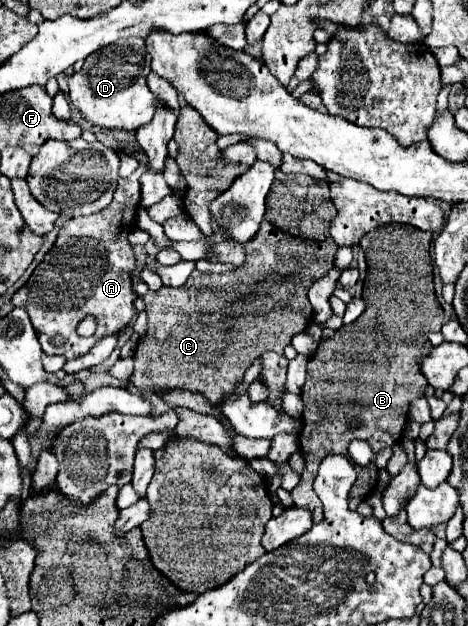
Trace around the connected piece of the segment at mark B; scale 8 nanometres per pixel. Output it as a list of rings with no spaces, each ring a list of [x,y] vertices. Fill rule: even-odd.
[[[386,224],[368,232],[360,246],[366,252],[368,260],[368,274],[364,280],[362,300],[366,310],[362,316],[352,322],[344,324],[332,338],[322,340],[314,356],[310,358],[310,370],[306,374],[306,382],[302,388],[304,400],[304,414],[302,414],[302,430],[298,434],[300,440],[300,454],[304,456],[304,472],[300,484],[290,492],[294,506],[306,508],[312,512],[314,522],[322,520],[322,502],[312,490],[314,476],[318,472],[320,462],[330,454],[348,456],[348,444],[356,438],[362,438],[370,444],[372,452],[380,452],[386,446],[396,444],[402,438],[404,424],[408,422],[408,406],[412,398],[418,398],[428,388],[426,378],[420,372],[418,358],[422,358],[422,348],[428,342],[430,332],[440,332],[444,326],[444,310],[436,300],[434,292],[434,268],[430,258],[430,242],[432,234],[422,232],[414,226],[406,224]],[[358,422],[360,426],[352,428],[350,424]]]

